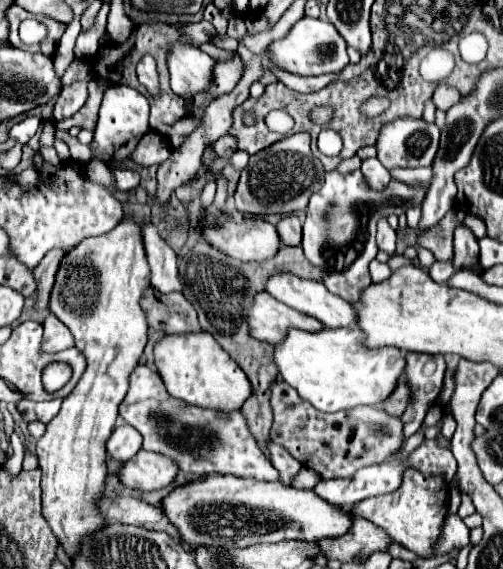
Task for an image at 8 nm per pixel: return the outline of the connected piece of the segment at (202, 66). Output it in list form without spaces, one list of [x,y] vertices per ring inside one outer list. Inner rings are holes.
[[[175,42],[167,50],[167,66],[171,74],[171,90],[179,96],[193,96],[211,82],[211,66],[215,60],[203,50]]]

